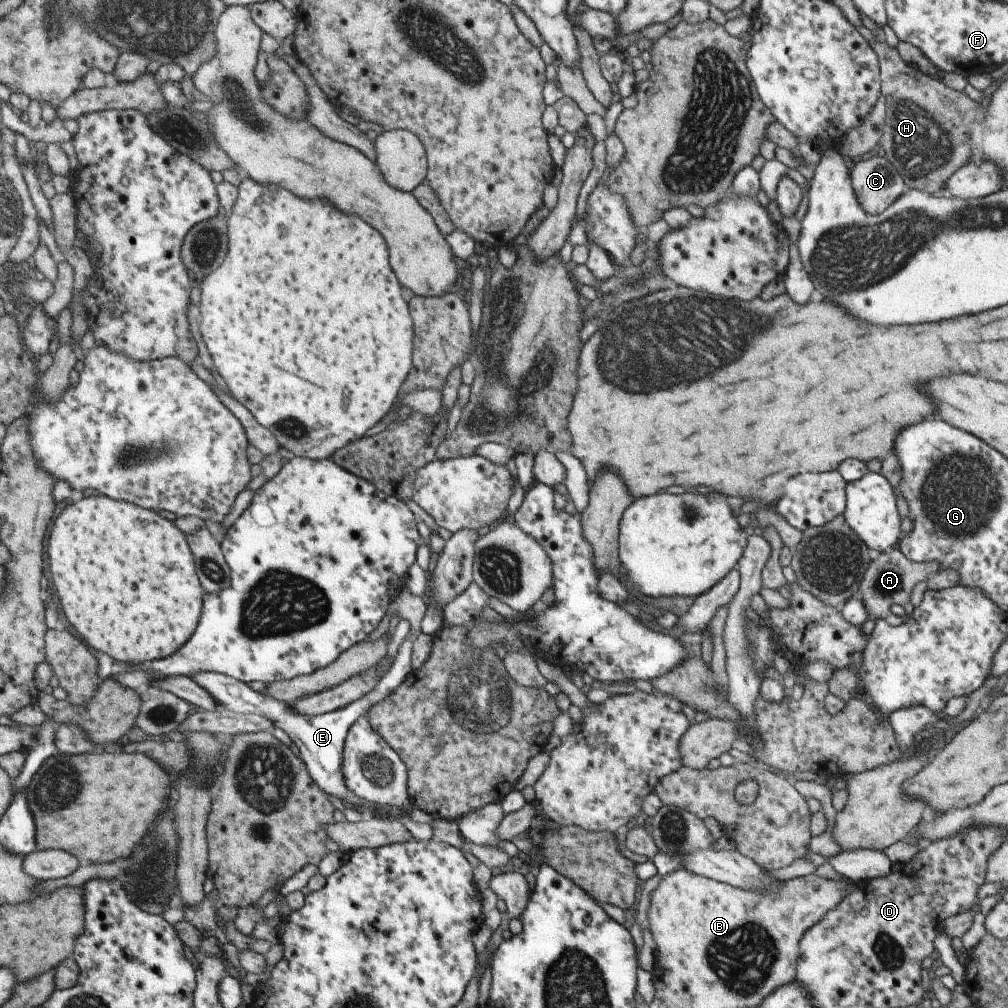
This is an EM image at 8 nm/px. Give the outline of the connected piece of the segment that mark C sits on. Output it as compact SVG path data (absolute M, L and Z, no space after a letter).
M874 155L850 165L849 174L854 192L868 214L877 215L884 212L908 189L902 175L886 156Z

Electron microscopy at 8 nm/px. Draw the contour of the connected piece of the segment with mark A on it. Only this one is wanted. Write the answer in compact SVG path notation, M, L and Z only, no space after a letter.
M894 546L891 550L880 553L876 560L872 560L868 564L868 570L864 574L862 584L860 584L860 596L864 600L864 606L868 610L868 620L862 624L862 632L870 634L874 630L875 624L880 619L885 619L891 612L890 608L894 604L905 606L910 602L910 592L914 590L914 586L918 582L924 582L929 579L931 575L941 569L939 562L914 562L908 560L898 546Z

